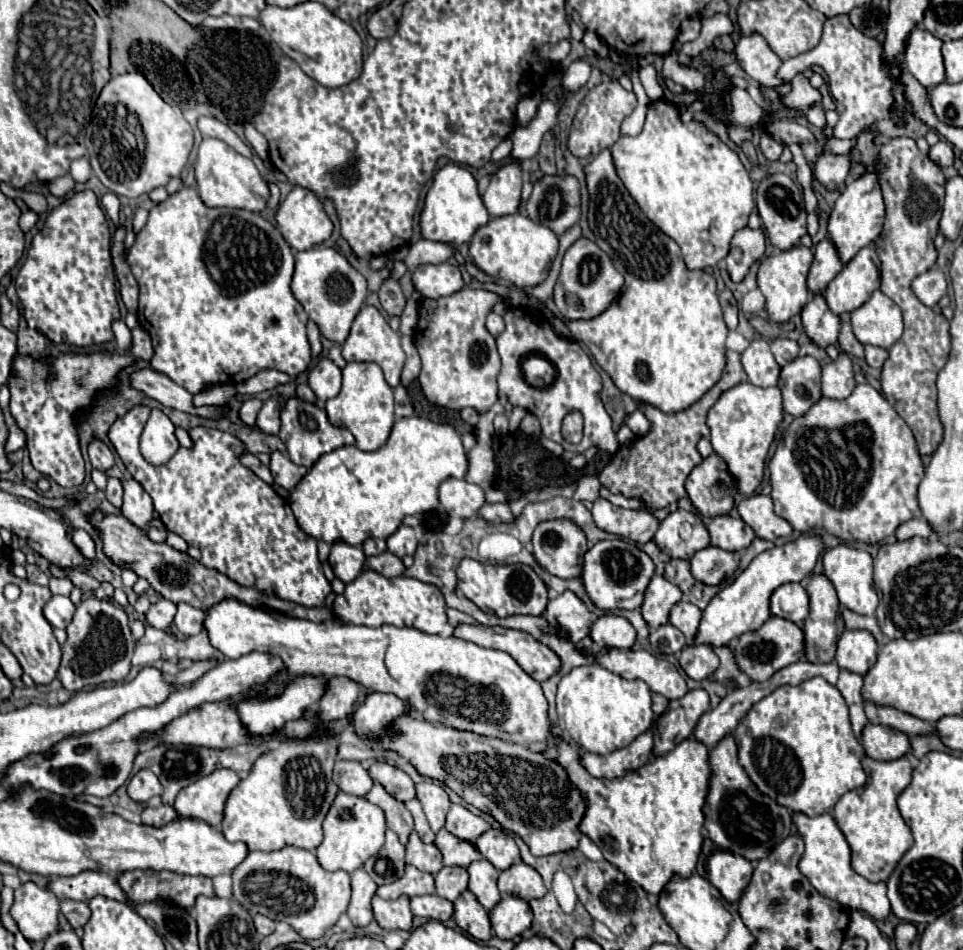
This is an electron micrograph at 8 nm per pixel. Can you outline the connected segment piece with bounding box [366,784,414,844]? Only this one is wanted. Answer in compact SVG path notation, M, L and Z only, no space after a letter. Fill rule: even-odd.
M374 784L372 790L366 794L366 800L370 800L372 804L376 804L384 810L388 828L398 834L402 844L408 844L408 836L414 830L414 818L406 810L406 806L402 802L398 802L394 796L390 796L382 784Z

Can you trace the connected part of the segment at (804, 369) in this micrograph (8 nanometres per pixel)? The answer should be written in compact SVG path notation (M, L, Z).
M812 356L796 358L780 372L784 410L792 416L804 416L820 398L820 364Z

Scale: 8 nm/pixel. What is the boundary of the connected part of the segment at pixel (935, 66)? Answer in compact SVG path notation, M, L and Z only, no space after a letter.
M914 30L908 38L904 64L908 72L926 88L932 88L946 80L944 60L942 60L940 38L928 34L926 30Z

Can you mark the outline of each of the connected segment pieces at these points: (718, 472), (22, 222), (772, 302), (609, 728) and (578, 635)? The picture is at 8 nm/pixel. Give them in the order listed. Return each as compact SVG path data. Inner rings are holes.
M714 452L704 458L686 480L686 492L704 518L728 514L734 508L732 490L736 490L736 480L728 472L726 462Z
M28 210L22 213L19 220L19 225L21 230L24 233L28 232L30 229L32 229L36 225L38 218L39 218L38 214L36 214L32 210Z
M798 244L790 250L776 250L772 256L762 260L762 264L758 268L758 288L766 298L768 316L774 322L778 322L778 324L788 322L792 316L800 314L802 308L806 306L806 302L810 298L810 290L806 286L806 276L808 276L812 258L814 258L812 250Z
M584 664L566 674L556 694L558 722L568 730L572 742L594 754L610 754L632 742L654 722L650 708L650 688L642 680L624 680L596 664Z
M570 590L562 592L558 598L548 602L546 616L554 616L560 630L564 630L564 634L568 634L568 638L572 638L572 642L580 642L582 638L586 638L590 632L590 626L592 626L590 610Z

